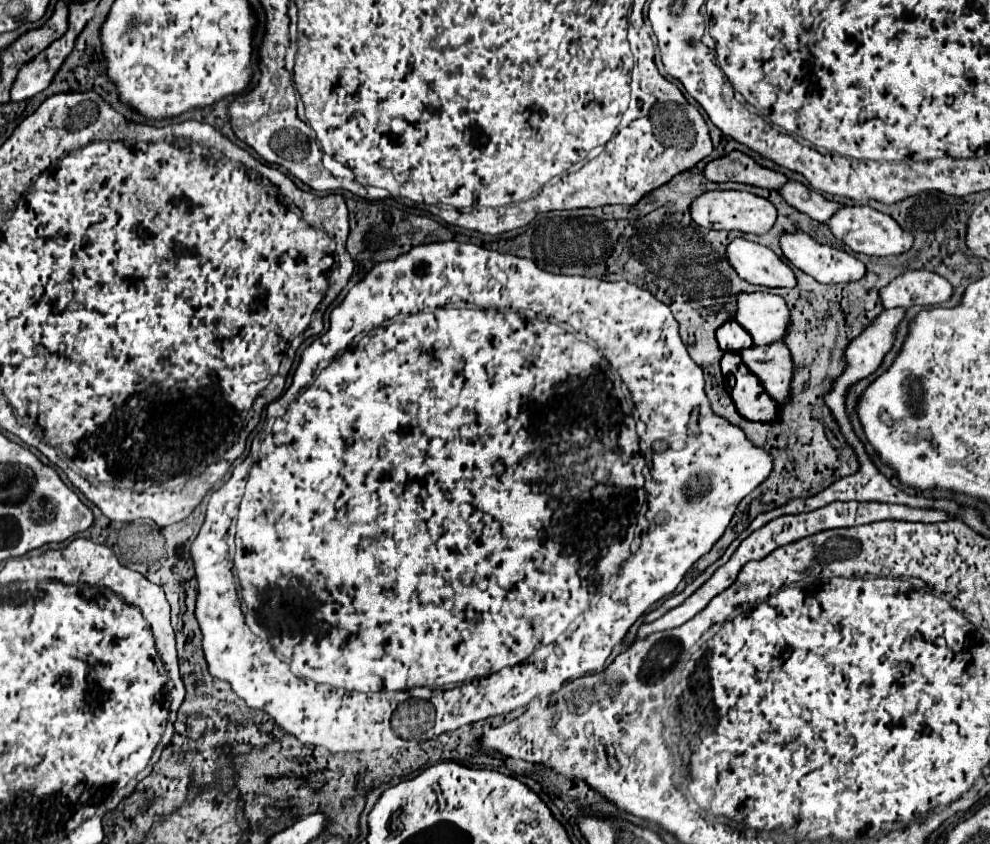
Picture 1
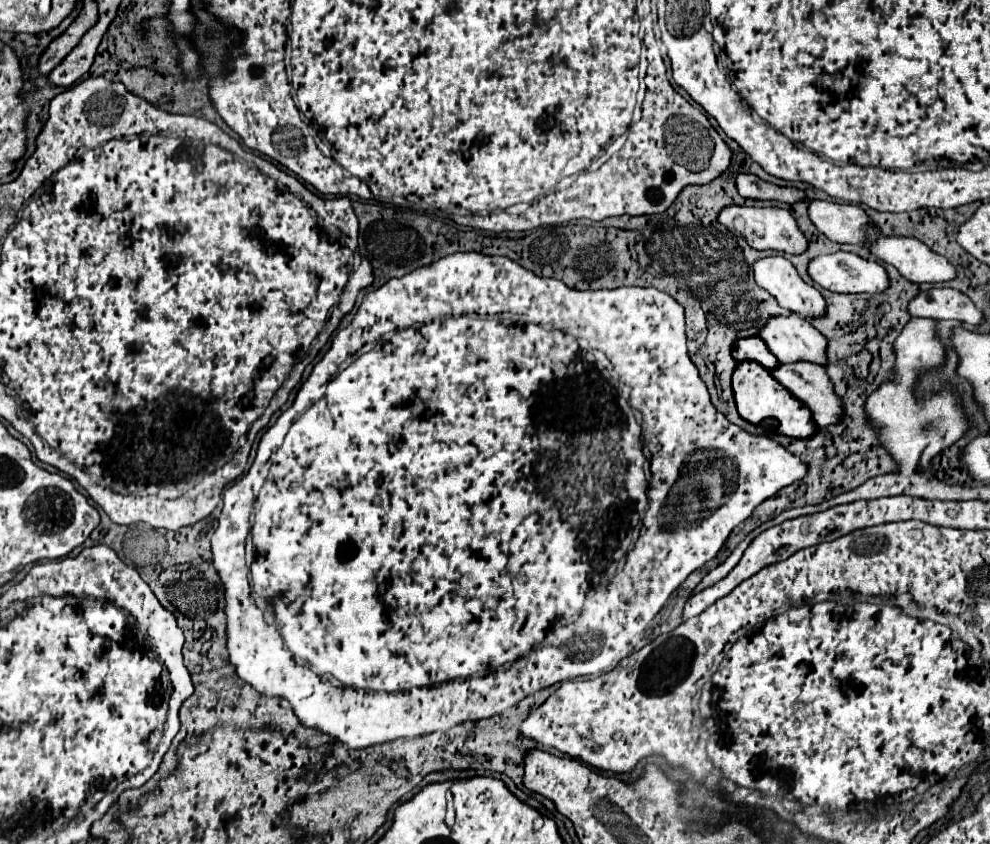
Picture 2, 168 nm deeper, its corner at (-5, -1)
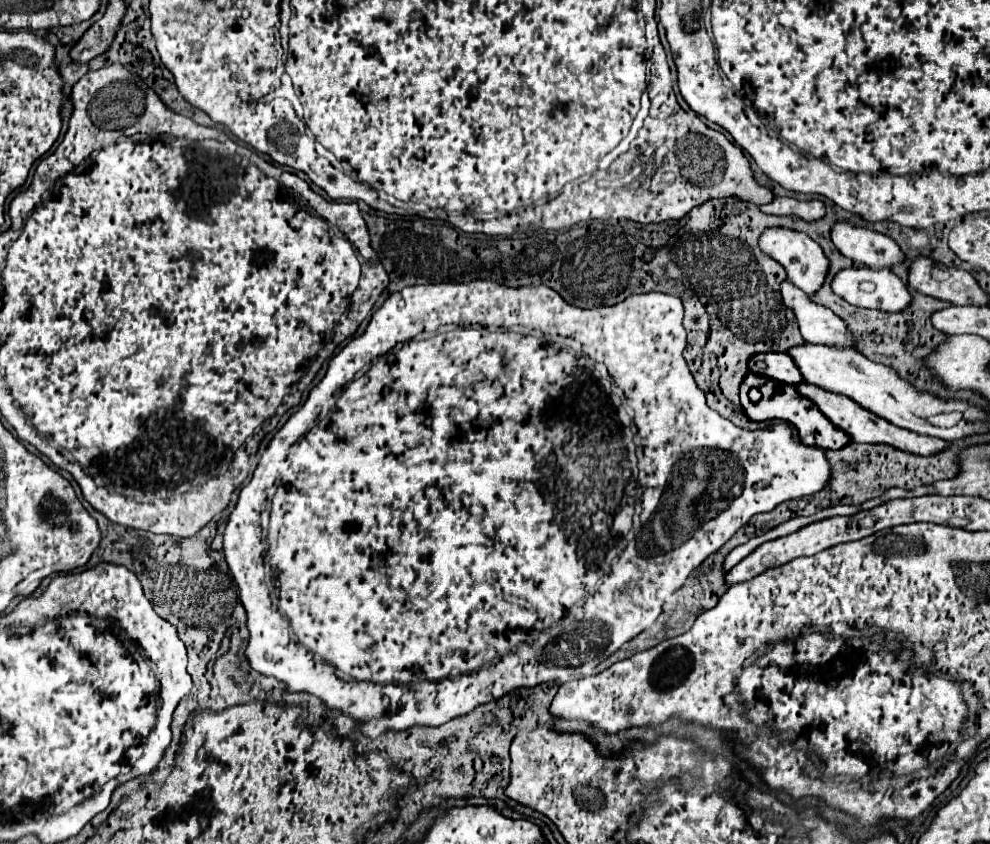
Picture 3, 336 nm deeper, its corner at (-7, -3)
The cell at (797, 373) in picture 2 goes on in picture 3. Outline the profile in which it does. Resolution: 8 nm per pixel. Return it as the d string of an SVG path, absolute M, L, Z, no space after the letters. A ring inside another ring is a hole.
M799 384L797 386L797 392L805 398L809 398L811 402L817 404L817 408L837 426L841 428L843 432L847 432L851 436L853 442L867 442L867 444L889 444L893 448L901 448L903 452L909 452L909 454L917 454L917 456L933 456L933 454L939 454L943 450L947 450L951 446L951 442L947 440L941 440L941 438L933 438L933 436L923 436L923 434L917 434L917 432L909 432L909 430L903 430L899 426L893 426L889 424L887 420L875 416L873 412L861 408L859 404L855 404L853 400L849 400L847 396L841 396L841 394L833 394L829 390L823 390L815 384Z

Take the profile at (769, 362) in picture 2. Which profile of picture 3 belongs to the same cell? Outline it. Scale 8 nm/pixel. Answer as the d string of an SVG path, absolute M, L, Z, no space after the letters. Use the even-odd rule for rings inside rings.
M769 352L769 354L757 354L749 360L749 368L753 374L769 376L771 380L783 382L783 384L801 384L805 378L801 376L797 364L793 364L793 358L781 352Z

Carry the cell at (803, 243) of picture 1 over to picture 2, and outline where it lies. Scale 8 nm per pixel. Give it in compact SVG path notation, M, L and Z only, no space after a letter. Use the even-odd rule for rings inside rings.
M851 252L821 254L809 260L807 272L821 288L831 292L881 292L889 284L879 262L865 260Z

